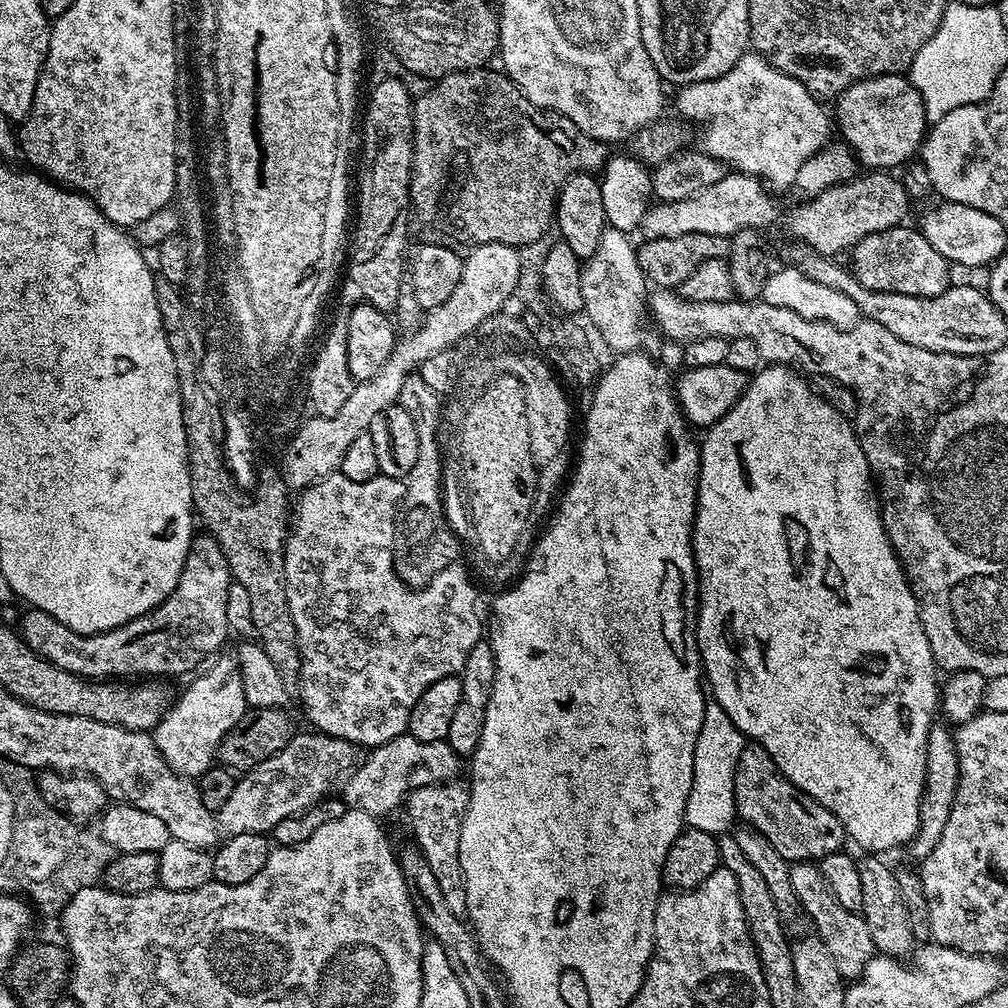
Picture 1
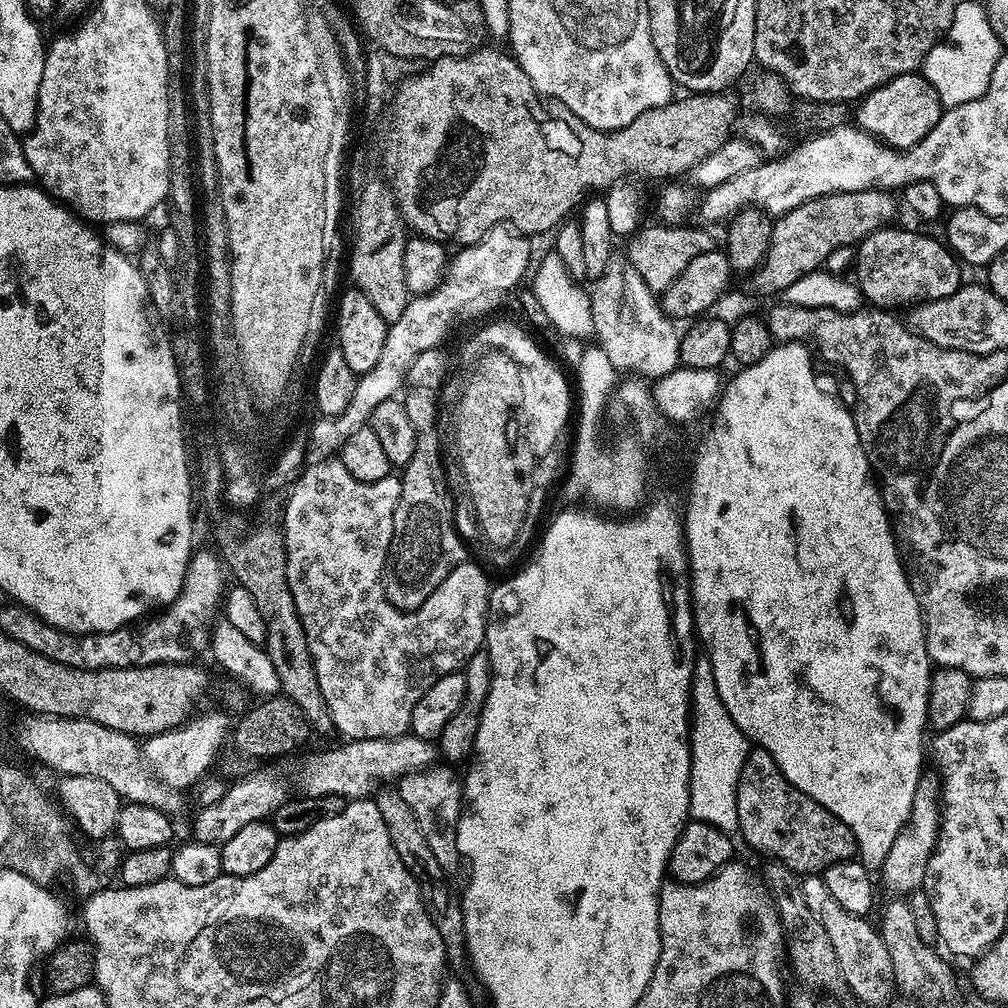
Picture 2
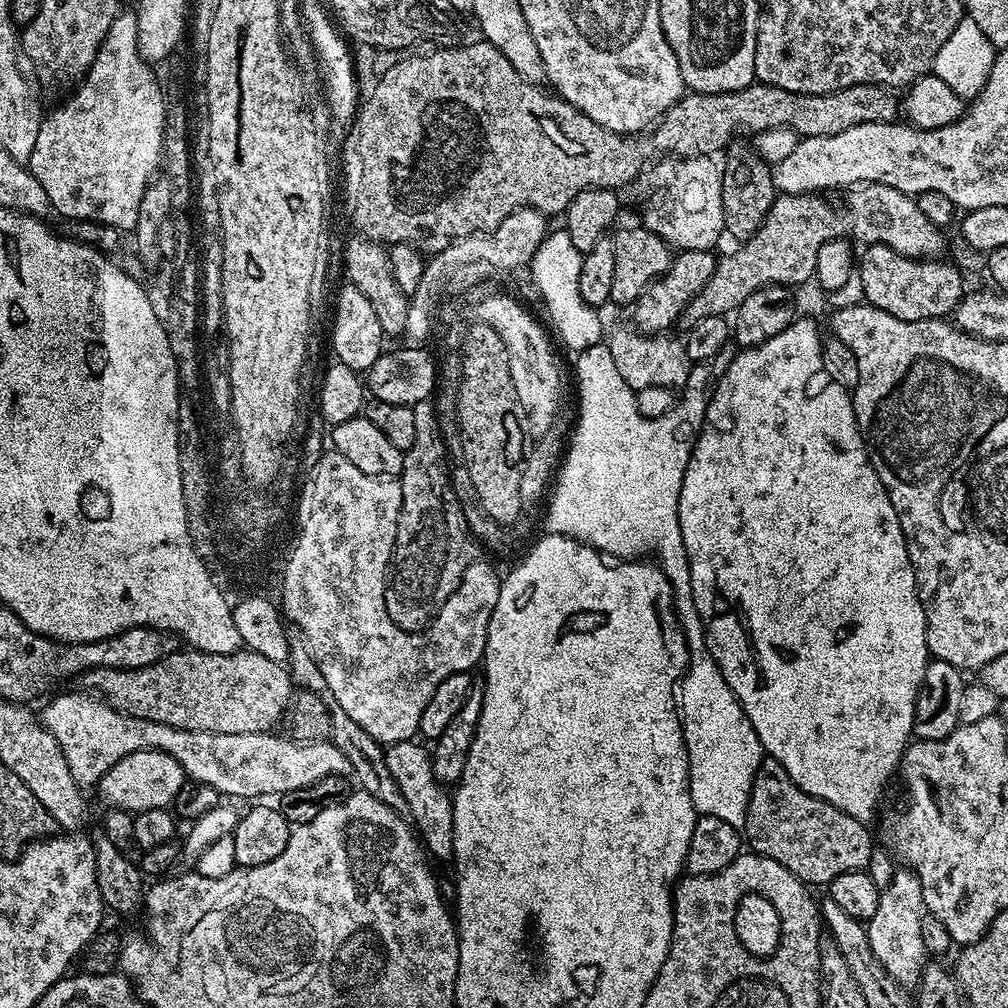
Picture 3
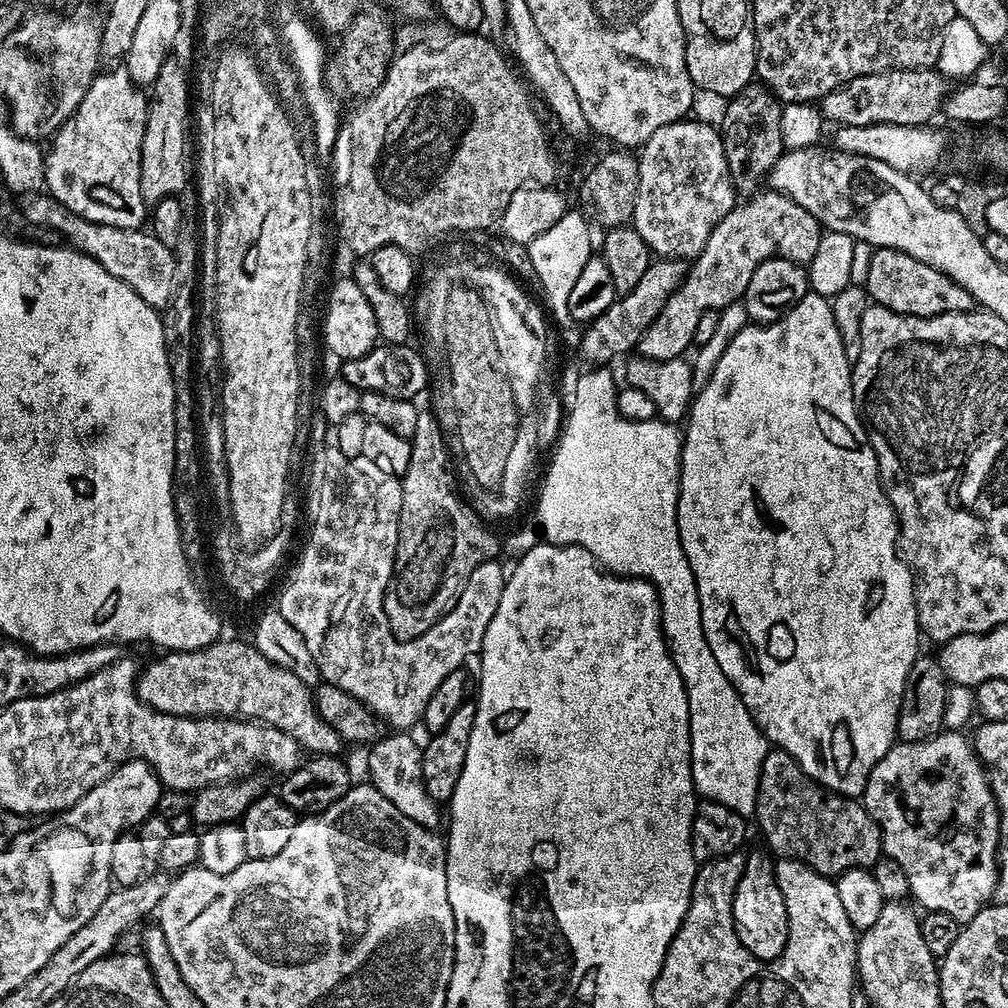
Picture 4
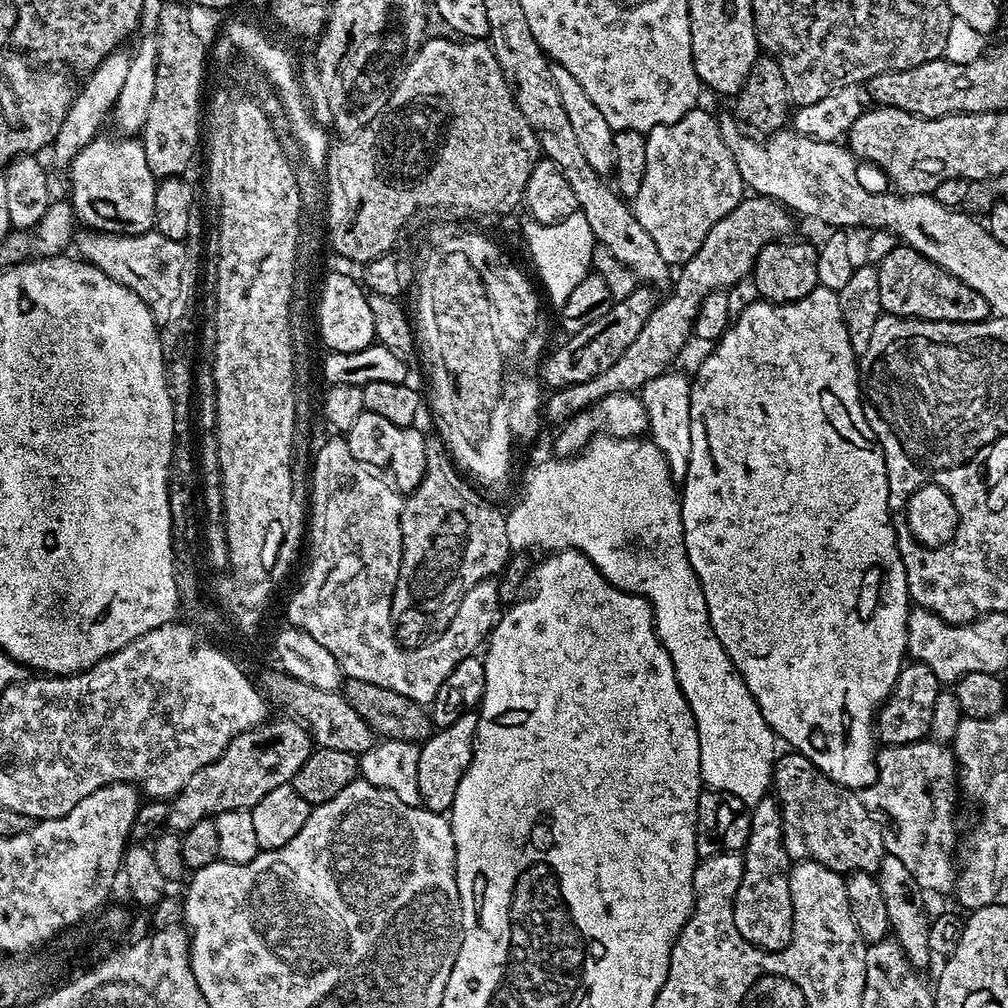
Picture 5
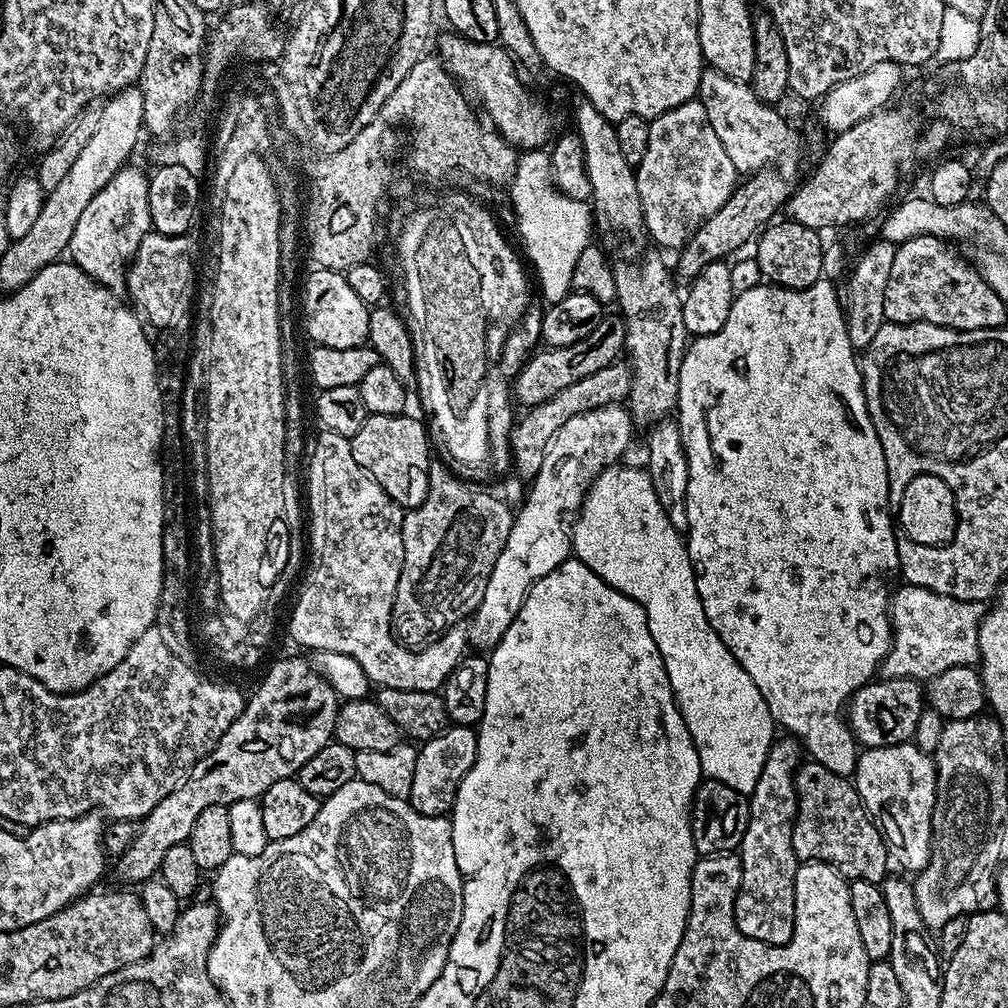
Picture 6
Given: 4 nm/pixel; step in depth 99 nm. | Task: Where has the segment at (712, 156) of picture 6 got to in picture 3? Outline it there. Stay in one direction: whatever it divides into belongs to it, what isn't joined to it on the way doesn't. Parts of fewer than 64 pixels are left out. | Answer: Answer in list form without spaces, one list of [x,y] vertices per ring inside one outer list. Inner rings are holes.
[[[706,156],[663,157],[640,174],[637,186],[642,200],[641,223],[662,237],[669,247],[707,251],[723,235],[723,171],[714,161]]]

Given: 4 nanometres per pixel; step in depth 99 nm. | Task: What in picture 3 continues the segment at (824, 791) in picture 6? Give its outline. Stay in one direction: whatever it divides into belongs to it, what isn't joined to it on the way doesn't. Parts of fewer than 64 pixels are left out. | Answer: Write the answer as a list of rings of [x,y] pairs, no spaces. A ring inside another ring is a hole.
[[[766,758],[754,774],[742,832],[751,851],[782,862],[809,886],[827,886],[838,874],[867,869],[874,845],[866,825],[838,806],[803,792],[777,760]]]

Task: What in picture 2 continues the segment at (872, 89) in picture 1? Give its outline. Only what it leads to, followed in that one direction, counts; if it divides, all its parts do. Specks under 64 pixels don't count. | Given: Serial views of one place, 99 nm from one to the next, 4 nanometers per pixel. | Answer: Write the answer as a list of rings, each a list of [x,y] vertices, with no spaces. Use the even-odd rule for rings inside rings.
[[[920,72],[899,75],[869,92],[861,99],[859,106],[857,125],[877,139],[901,150],[921,141],[938,124],[944,111],[937,90]]]

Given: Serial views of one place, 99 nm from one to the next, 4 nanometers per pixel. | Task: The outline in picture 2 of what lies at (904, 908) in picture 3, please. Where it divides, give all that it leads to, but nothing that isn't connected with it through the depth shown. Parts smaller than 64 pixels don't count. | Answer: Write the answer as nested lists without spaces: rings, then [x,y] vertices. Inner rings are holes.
[[[934,772],[923,773],[915,787],[914,800],[911,802],[910,818],[903,824],[898,837],[894,838],[894,843],[890,846],[890,851],[886,854],[886,860],[880,869],[882,875],[881,887],[883,886],[896,896],[906,896],[919,891],[925,880],[925,868],[929,858],[936,848],[936,840],[939,836],[940,826],[940,784],[939,775]]]

